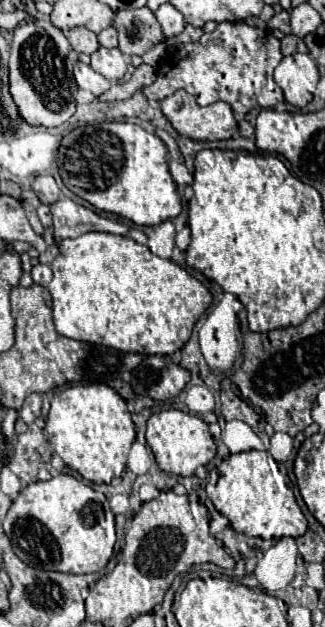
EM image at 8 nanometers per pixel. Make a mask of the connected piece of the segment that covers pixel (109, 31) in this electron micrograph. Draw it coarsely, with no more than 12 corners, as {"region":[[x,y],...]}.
{"region":[[110,26],[98,34],[104,48],[116,48],[118,36]]}

